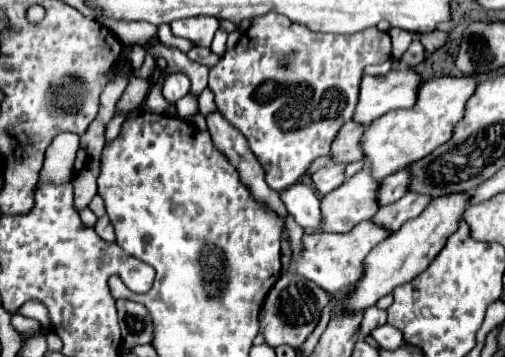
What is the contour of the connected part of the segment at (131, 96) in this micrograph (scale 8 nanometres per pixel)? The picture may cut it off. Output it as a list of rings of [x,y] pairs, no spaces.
[[[132,69],[128,87],[126,87],[126,91],[122,93],[122,97],[120,97],[120,101],[118,101],[118,107],[116,107],[116,115],[120,115],[120,113],[130,113],[132,109],[140,107],[140,105],[144,103],[146,95],[148,95],[148,91],[150,91],[150,81],[134,77]]]

